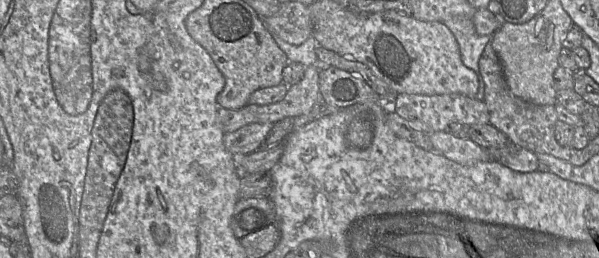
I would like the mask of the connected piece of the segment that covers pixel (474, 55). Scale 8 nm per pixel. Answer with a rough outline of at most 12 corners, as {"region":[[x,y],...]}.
{"region":[[454,16],[443,22],[456,38],[463,64],[485,84],[479,59],[492,35],[481,36],[473,20]]}

